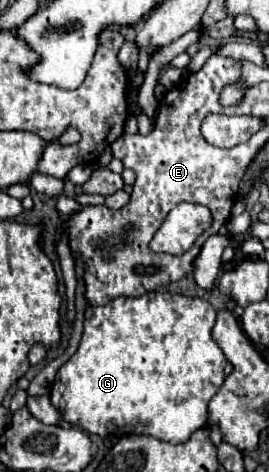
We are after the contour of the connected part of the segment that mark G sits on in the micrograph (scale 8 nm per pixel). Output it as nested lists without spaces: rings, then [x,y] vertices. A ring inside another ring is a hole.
[[[146,292],[146,294],[136,296],[136,298],[120,296],[120,298],[114,298],[112,302],[104,304],[104,306],[90,306],[90,308],[86,310],[84,332],[82,332],[78,350],[72,354],[72,358],[70,358],[70,360],[58,370],[58,374],[56,374],[53,384],[54,390],[52,390],[52,394],[50,394],[52,406],[58,408],[58,412],[62,414],[62,418],[64,418],[66,422],[70,422],[72,426],[82,428],[82,430],[86,430],[88,434],[98,434],[98,436],[102,436],[102,438],[106,438],[108,434],[146,434],[146,436],[154,436],[154,438],[158,438],[158,440],[172,442],[172,444],[186,442],[198,428],[206,426],[208,402],[212,400],[212,396],[218,392],[218,388],[220,388],[222,382],[224,382],[226,358],[224,358],[224,352],[220,350],[220,346],[218,346],[218,344],[214,342],[214,338],[212,338],[214,322],[216,322],[216,310],[214,310],[206,300],[200,300],[200,298],[186,298],[186,296],[178,296],[178,294],[170,294],[170,292]]]

